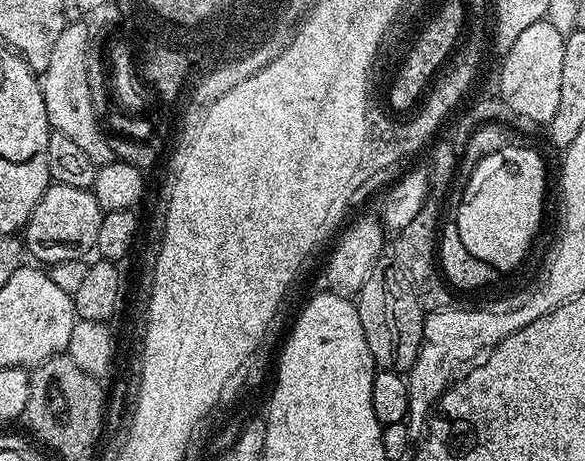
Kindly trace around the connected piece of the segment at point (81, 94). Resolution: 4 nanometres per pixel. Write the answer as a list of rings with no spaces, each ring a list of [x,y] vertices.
[[[70,21],[51,48],[51,60],[40,79],[43,104],[47,108],[47,120],[53,130],[63,132],[96,166],[106,166],[115,161],[109,143],[110,135],[101,131],[97,123],[99,112],[91,96],[91,84],[87,84],[87,64],[90,60],[89,30],[81,22]]]

